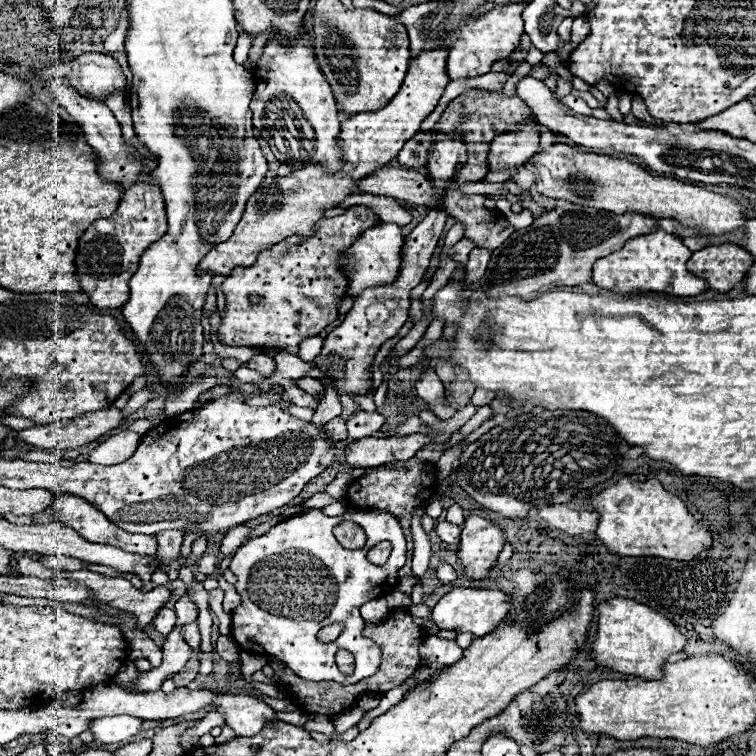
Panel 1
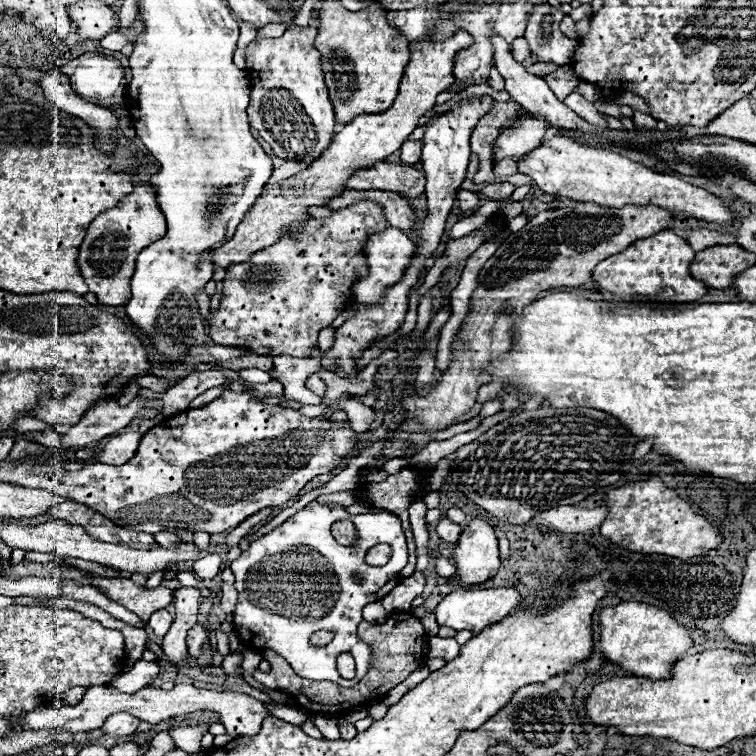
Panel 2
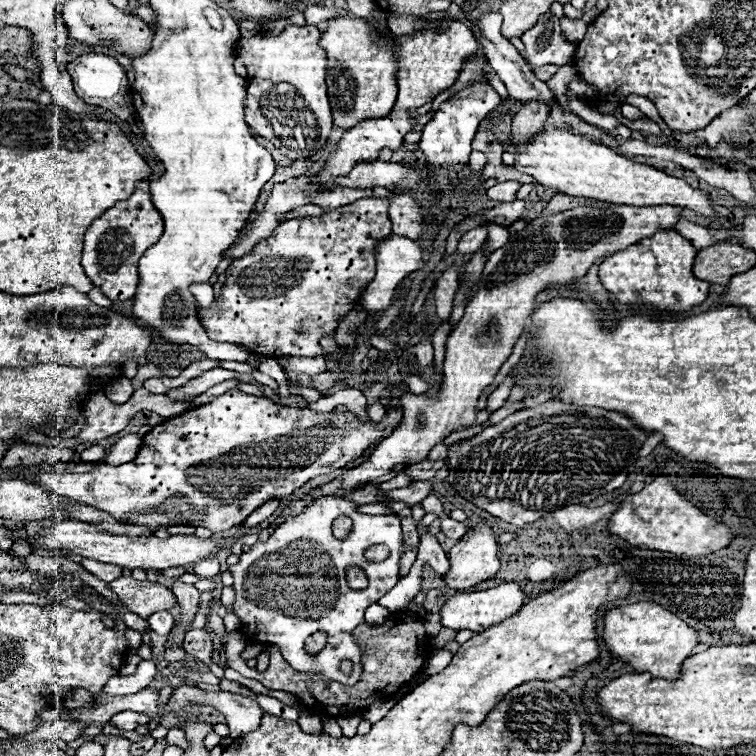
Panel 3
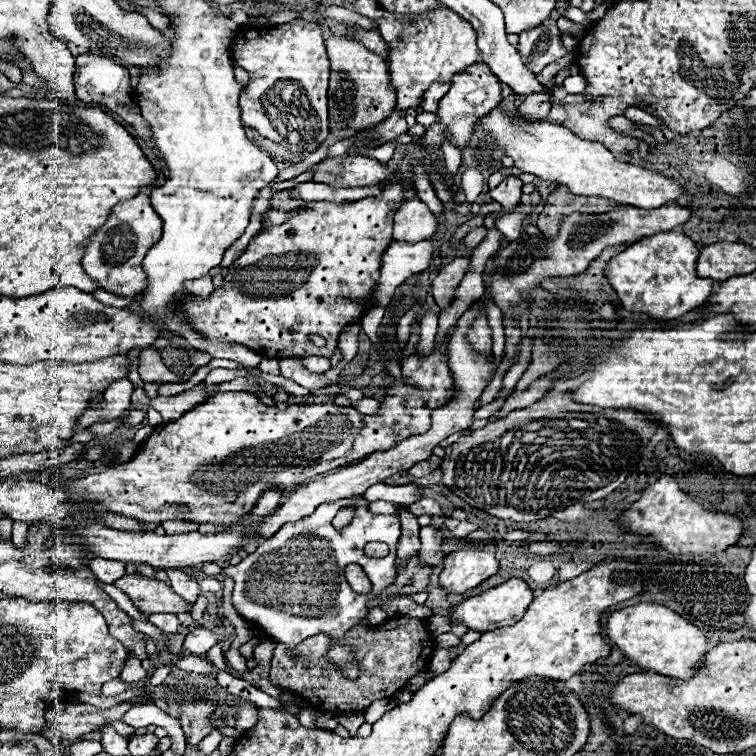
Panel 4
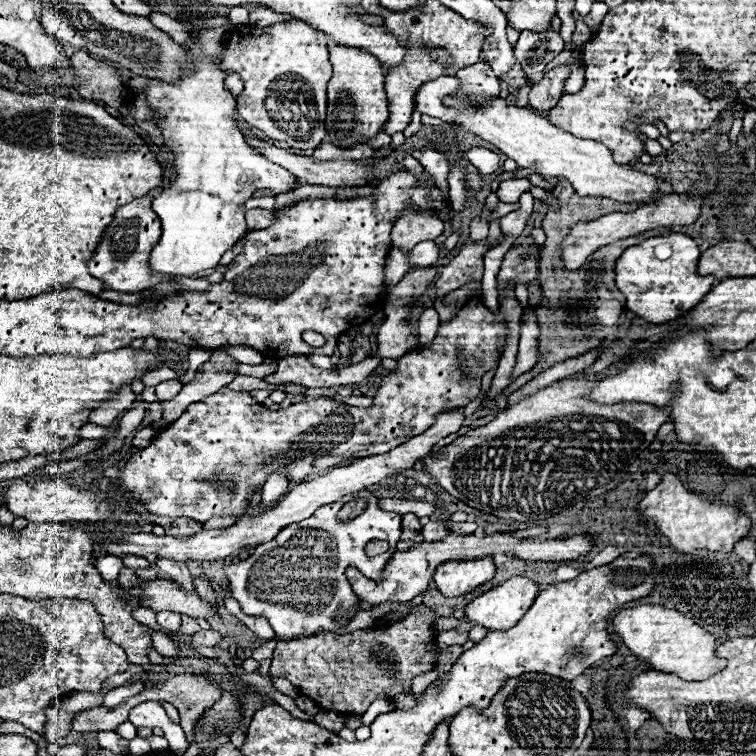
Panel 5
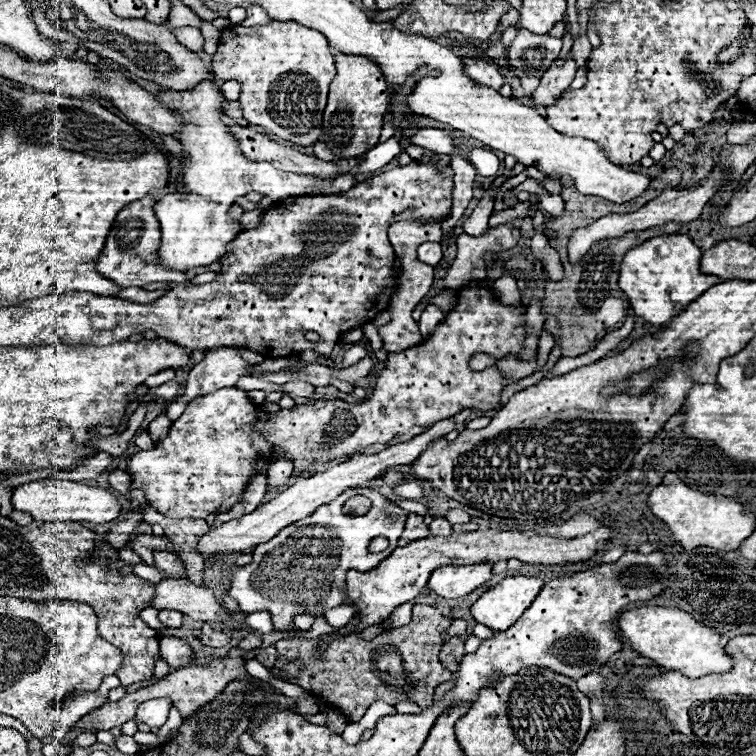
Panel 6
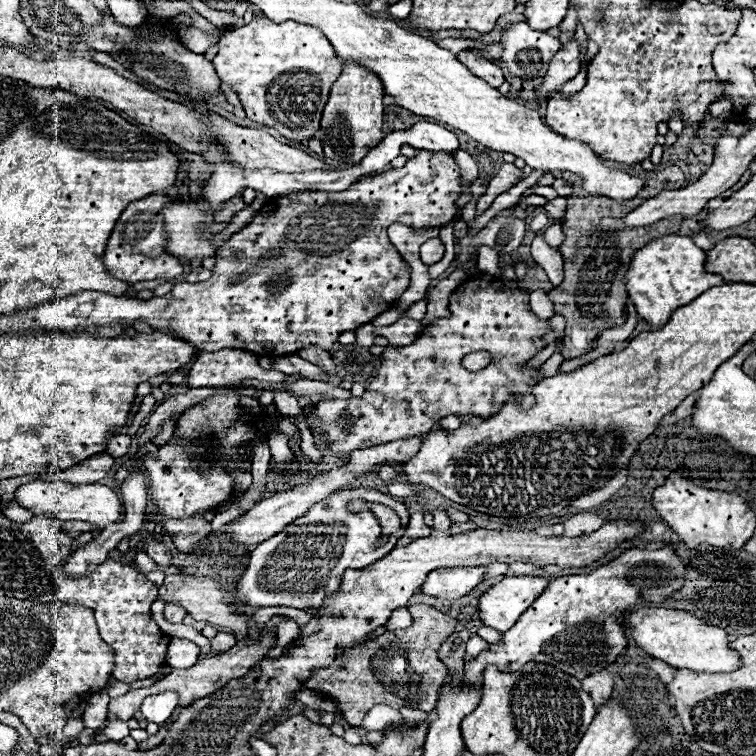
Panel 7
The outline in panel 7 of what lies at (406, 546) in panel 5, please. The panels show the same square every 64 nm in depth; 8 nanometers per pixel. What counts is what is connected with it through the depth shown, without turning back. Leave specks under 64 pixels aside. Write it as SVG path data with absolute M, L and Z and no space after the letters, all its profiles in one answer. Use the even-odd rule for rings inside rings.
M410 514L410 522L406 526L406 532L404 532L404 538L408 540L416 540L416 538L426 538L428 534L432 534L432 528L426 526L422 522L424 514Z

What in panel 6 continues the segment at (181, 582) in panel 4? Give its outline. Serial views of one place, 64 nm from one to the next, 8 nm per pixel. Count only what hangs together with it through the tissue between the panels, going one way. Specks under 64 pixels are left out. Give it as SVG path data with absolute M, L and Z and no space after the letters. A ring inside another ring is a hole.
M156 552L154 554L154 566L158 570L168 572L174 578L186 578L186 568L184 564L178 560L178 556L170 554L170 552Z

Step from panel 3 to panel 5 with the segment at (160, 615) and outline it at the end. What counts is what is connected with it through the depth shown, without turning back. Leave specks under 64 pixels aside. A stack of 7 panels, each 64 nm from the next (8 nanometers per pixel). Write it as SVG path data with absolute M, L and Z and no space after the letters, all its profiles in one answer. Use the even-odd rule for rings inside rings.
M158 612L156 620L164 630L170 630L170 632L180 630L180 614L176 614L176 612Z

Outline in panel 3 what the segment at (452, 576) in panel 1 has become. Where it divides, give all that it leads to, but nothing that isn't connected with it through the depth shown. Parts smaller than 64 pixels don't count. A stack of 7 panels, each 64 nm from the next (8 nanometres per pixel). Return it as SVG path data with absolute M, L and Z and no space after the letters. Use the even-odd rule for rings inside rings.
M426 532L422 538L420 538L420 552L418 552L418 566L424 566L424 564L430 564L440 576L448 574L450 570L450 562L444 554L444 550L440 548L436 536L432 532Z

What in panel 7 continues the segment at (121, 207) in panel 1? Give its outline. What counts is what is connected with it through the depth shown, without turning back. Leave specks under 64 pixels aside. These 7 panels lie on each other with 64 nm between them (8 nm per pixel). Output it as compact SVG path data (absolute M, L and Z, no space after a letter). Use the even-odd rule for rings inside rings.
M150 194L148 198L136 200L132 204L126 206L126 210L120 214L106 252L104 252L104 268L108 270L108 274L116 280L128 282L128 284L136 284L136 282L144 282L144 280L182 280L182 266L176 264L176 260L172 260L172 256L168 256L164 252L164 222L160 220L160 208L162 204L166 204L170 198L162 196L162 194Z

